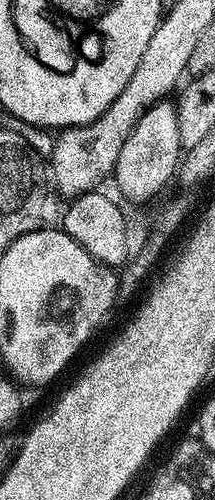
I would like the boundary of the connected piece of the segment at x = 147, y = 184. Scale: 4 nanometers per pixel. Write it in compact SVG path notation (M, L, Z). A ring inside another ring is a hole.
M170 100L155 102L147 108L136 124L132 136L124 140L120 156L114 165L112 182L130 202L146 202L154 198L166 185L171 185L179 166L184 147L178 132L178 112Z

